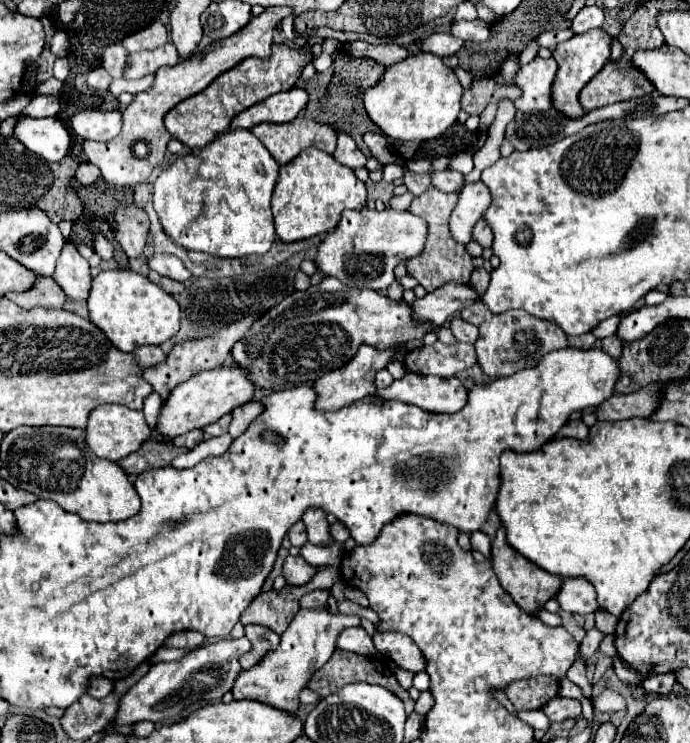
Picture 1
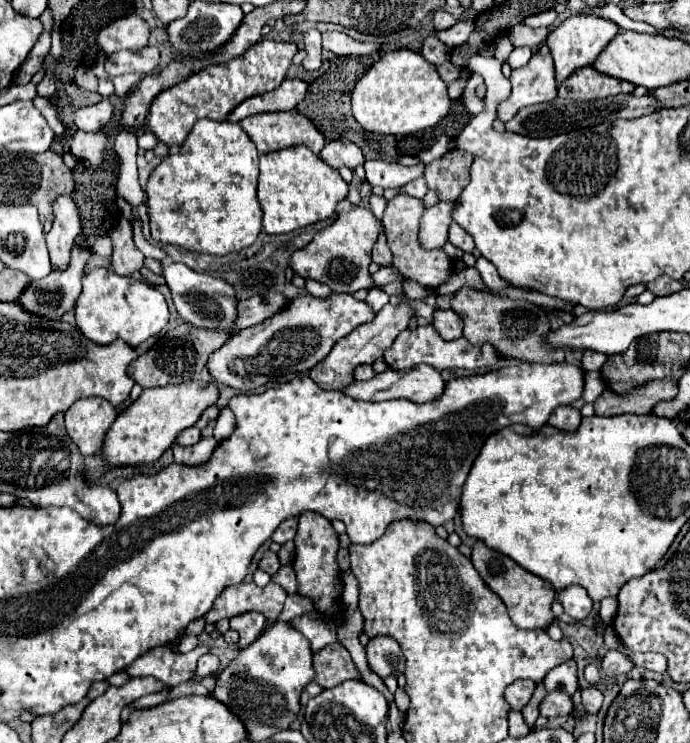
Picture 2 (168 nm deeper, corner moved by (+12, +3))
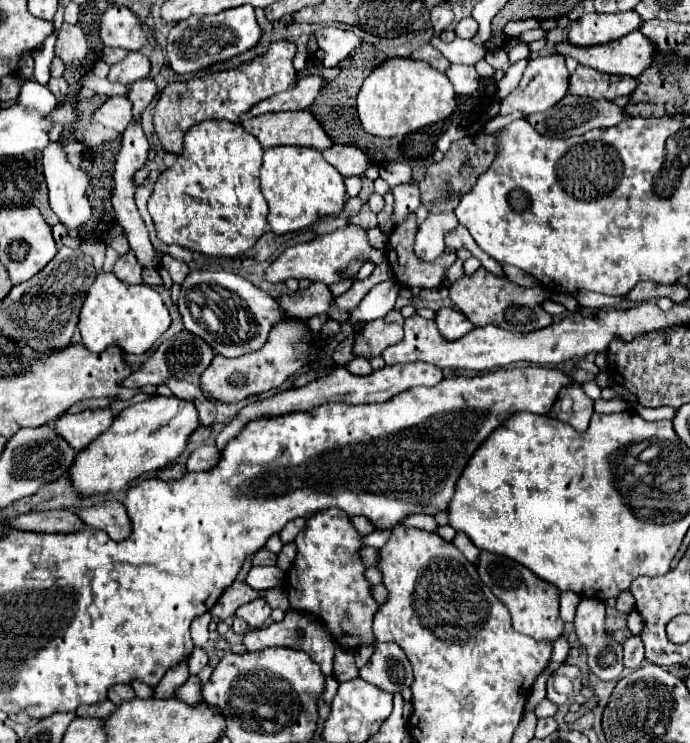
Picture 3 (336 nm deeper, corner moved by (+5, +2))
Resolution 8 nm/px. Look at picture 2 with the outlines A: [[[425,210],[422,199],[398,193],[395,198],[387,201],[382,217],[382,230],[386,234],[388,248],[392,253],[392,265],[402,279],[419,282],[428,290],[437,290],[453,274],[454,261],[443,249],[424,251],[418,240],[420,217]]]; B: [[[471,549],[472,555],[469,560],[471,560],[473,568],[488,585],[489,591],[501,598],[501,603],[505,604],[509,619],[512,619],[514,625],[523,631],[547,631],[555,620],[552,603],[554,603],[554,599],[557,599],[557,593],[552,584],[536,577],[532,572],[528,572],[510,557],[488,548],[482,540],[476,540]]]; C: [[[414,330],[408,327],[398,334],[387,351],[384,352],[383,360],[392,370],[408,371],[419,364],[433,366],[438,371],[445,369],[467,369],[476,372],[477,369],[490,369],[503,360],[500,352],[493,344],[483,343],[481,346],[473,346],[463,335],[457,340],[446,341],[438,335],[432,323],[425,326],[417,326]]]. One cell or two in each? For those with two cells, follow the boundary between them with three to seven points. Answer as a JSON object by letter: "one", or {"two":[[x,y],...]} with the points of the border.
{"A":"one","B":"one","C":"one"}

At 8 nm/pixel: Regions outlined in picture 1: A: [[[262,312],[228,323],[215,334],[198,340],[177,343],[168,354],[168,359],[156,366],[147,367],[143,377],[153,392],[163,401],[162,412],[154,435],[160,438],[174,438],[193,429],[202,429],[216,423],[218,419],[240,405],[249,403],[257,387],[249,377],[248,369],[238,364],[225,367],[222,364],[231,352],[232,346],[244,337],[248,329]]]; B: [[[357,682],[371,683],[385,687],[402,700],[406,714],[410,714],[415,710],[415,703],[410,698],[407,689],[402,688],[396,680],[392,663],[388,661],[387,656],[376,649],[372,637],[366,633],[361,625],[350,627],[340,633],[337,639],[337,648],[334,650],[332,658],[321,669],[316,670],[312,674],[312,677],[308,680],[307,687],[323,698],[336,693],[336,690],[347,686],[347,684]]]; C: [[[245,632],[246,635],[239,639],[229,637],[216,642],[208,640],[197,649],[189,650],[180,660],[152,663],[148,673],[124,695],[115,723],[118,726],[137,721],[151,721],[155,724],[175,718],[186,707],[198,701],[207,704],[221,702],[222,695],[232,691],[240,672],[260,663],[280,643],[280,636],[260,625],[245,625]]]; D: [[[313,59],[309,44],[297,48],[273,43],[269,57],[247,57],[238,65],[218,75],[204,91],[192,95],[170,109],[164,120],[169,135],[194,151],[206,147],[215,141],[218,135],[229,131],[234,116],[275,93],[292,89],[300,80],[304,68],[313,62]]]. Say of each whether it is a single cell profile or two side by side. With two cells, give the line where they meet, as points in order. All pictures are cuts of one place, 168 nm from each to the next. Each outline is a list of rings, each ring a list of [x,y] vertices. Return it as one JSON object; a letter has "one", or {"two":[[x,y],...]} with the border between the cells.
{"A":{"two":[[223,366],[202,370],[193,374],[180,382],[163,402]]},"B":{"two":[[337,648],[362,654],[387,661]]},"C":{"two":[[245,635],[252,646],[239,660],[242,670]]},"D":"one"}

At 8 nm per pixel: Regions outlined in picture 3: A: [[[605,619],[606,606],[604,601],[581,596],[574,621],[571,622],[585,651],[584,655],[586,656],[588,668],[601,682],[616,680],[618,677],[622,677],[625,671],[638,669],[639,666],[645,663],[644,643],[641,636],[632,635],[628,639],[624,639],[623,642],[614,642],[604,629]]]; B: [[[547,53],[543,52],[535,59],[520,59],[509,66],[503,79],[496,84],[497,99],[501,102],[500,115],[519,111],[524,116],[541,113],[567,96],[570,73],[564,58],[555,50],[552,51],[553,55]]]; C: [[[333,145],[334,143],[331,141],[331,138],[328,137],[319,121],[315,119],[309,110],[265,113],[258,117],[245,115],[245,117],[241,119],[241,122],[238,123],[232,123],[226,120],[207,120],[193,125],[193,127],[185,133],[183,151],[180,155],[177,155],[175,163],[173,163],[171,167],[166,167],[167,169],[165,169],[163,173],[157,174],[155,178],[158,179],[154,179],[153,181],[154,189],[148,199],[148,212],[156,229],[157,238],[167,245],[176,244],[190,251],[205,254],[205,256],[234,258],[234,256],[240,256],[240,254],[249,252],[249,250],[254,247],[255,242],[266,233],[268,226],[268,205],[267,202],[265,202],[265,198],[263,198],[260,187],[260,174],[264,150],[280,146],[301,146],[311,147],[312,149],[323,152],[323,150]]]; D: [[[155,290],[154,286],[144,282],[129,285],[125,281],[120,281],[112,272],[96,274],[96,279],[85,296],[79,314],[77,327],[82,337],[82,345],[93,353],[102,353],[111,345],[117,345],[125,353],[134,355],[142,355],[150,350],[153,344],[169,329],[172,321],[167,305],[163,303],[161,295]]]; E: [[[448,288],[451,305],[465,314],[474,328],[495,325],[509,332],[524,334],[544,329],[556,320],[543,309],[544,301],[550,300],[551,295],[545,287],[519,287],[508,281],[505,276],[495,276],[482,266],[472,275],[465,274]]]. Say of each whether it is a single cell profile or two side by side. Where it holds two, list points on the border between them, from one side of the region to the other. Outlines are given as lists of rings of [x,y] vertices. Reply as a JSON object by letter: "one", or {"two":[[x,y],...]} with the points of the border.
{"A":{"two":[[620,642],[622,664],[625,670]]},"B":{"two":[[530,59],[517,84],[500,100]]},"C":{"two":[[240,122],[253,135],[264,149]]},"D":"one","E":"one"}

